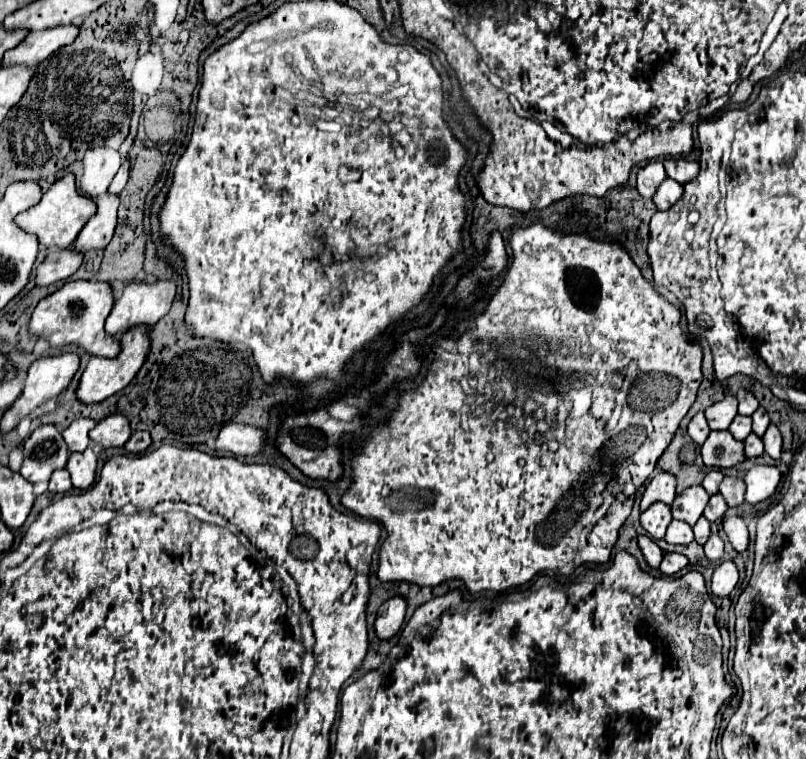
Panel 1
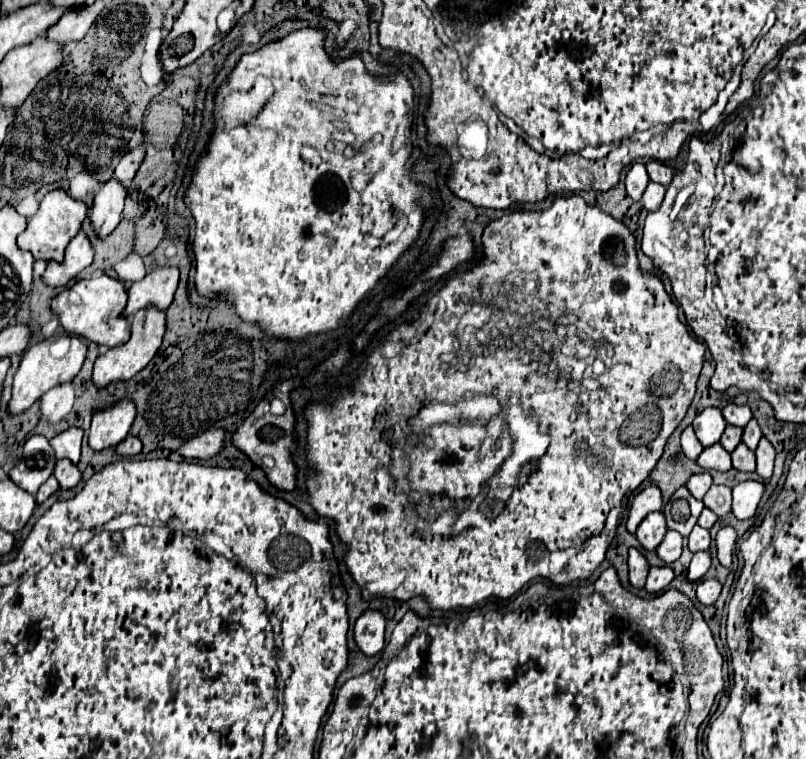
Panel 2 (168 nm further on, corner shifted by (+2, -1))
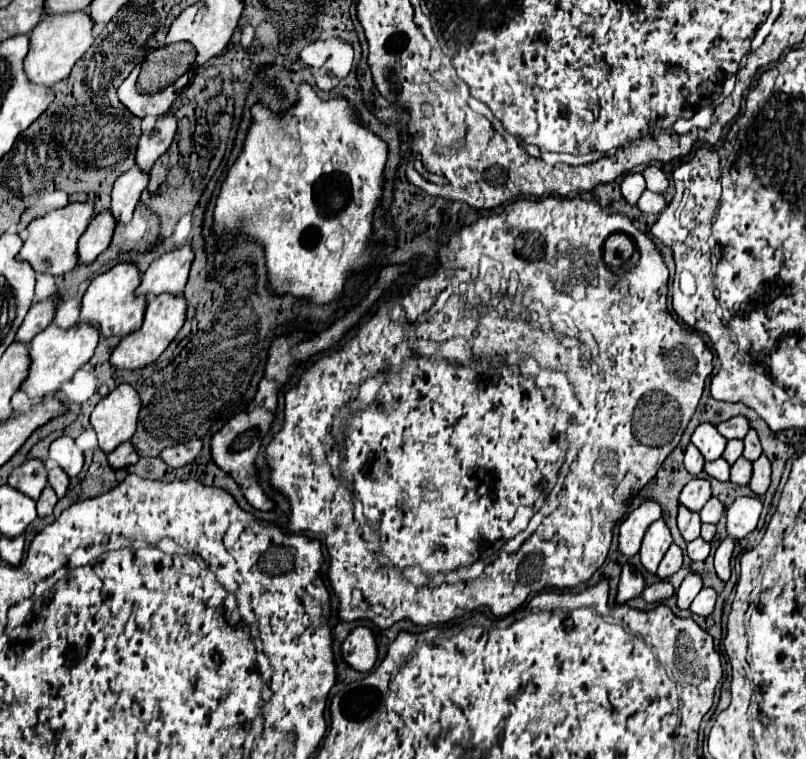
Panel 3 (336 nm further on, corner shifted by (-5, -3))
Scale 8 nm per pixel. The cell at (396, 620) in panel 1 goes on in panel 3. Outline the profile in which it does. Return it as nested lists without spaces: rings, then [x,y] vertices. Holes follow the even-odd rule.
[[[364,626],[354,628],[340,646],[342,660],[356,672],[370,672],[376,662],[376,640]]]

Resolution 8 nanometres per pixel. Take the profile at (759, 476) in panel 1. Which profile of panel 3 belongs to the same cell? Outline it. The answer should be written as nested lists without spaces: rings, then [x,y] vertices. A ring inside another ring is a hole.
[[[756,496],[736,498],[726,510],[726,534],[732,540],[740,540],[750,534],[760,518],[762,502]]]

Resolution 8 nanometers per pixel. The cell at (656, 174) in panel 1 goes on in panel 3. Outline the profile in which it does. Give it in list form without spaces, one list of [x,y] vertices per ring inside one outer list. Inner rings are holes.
[[[640,172],[634,174],[626,174],[624,180],[620,182],[620,194],[624,196],[624,200],[628,204],[636,204],[636,200],[640,198],[640,194],[646,190],[646,182],[642,178]]]

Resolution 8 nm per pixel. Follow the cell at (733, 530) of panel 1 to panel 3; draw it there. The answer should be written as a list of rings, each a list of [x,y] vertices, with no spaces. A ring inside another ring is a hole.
[[[724,538],[716,550],[714,556],[714,568],[716,574],[722,582],[730,580],[730,558],[732,558],[732,550],[734,550],[734,540],[732,538]]]

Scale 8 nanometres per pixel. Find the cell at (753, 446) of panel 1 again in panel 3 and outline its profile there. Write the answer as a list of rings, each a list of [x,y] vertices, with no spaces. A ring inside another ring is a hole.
[[[738,458],[730,468],[730,482],[738,484],[738,486],[744,486],[744,484],[748,484],[748,480],[752,476],[750,472],[752,472],[752,462],[746,462],[744,458]]]

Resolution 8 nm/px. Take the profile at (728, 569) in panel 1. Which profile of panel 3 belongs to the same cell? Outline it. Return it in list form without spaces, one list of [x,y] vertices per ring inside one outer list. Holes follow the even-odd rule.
[[[702,588],[702,592],[692,600],[690,612],[698,616],[708,616],[712,614],[714,604],[716,604],[716,592],[712,588]]]

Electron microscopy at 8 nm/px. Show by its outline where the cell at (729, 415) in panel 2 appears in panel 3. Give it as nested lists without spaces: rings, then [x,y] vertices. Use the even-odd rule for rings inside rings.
[[[736,416],[736,418],[732,418],[732,420],[726,420],[726,422],[722,422],[722,424],[718,424],[716,426],[718,428],[718,432],[726,438],[726,440],[742,440],[744,436],[746,436],[746,432],[748,432],[748,422],[746,422],[746,418],[742,418],[742,416]]]

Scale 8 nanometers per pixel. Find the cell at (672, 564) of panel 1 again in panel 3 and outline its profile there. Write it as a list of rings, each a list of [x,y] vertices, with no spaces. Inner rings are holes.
[[[660,580],[660,582],[644,588],[644,592],[642,592],[642,598],[648,604],[652,604],[652,602],[664,602],[664,600],[668,600],[672,596],[674,596],[674,588],[666,580]]]

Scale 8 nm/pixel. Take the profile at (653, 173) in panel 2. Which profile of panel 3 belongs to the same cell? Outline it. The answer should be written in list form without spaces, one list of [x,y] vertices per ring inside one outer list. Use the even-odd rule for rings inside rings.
[[[648,166],[646,170],[642,170],[642,176],[644,176],[644,180],[646,180],[646,188],[648,188],[650,192],[656,192],[656,194],[666,192],[666,188],[668,188],[668,180],[666,180],[666,174],[664,174],[660,168],[656,168],[656,166]]]

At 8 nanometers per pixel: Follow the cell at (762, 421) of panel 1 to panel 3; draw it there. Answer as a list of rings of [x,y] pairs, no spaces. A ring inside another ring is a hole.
[[[748,430],[748,434],[744,436],[744,452],[742,452],[742,456],[746,460],[750,460],[750,462],[756,462],[760,458],[760,454],[762,454],[762,448],[760,448],[760,442],[758,442],[758,434],[756,434],[756,430],[754,432]]]

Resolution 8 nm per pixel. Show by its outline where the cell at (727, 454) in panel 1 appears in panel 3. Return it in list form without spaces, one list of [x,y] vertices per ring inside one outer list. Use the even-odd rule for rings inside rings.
[[[718,458],[718,460],[706,462],[706,464],[704,464],[704,472],[706,472],[710,478],[714,478],[714,480],[726,482],[728,476],[730,476],[730,466],[726,464],[724,458]]]

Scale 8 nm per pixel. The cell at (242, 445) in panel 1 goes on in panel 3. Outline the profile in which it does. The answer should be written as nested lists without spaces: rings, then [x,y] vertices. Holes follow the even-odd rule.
[[[190,440],[184,444],[176,444],[172,448],[164,448],[164,452],[160,452],[160,458],[164,464],[172,468],[182,468],[200,454],[200,448],[202,448],[200,440]]]

